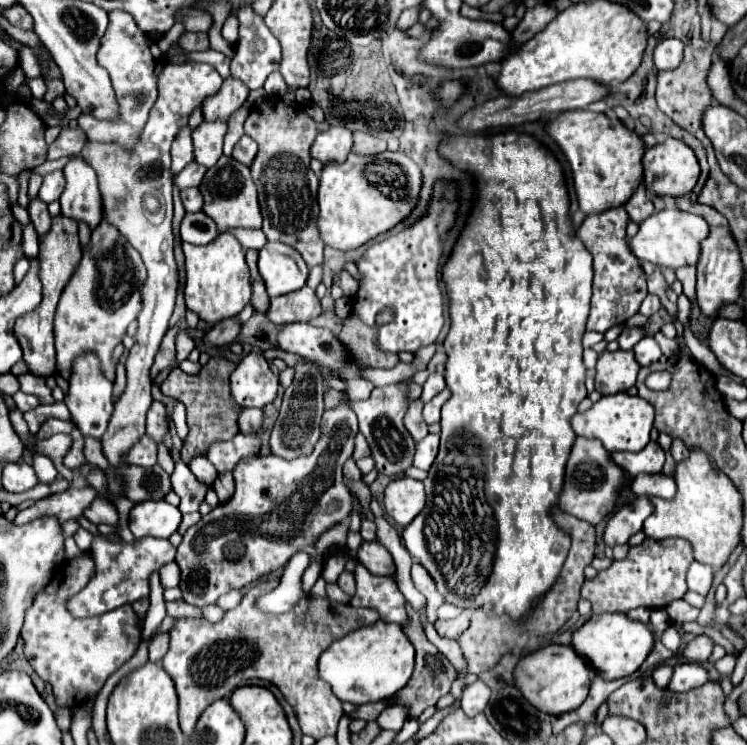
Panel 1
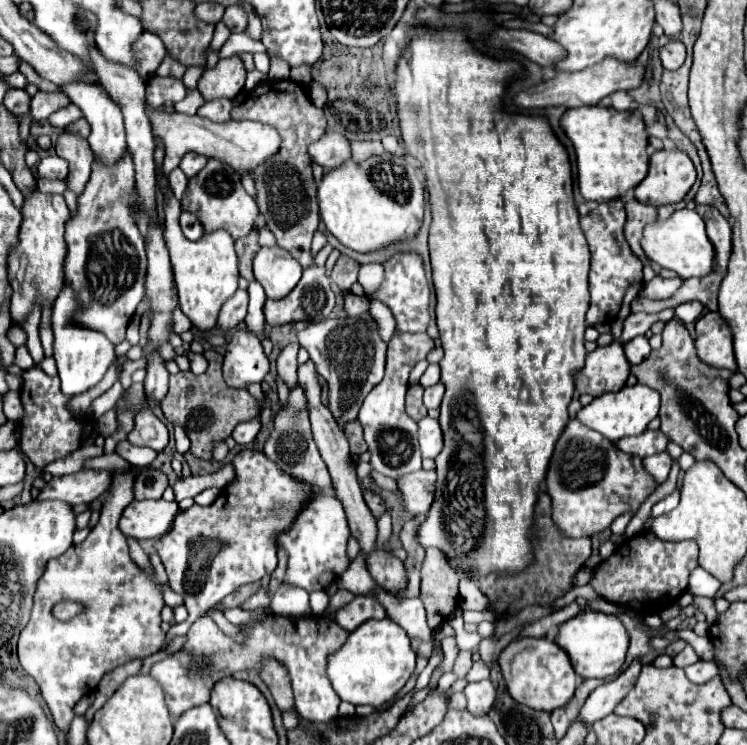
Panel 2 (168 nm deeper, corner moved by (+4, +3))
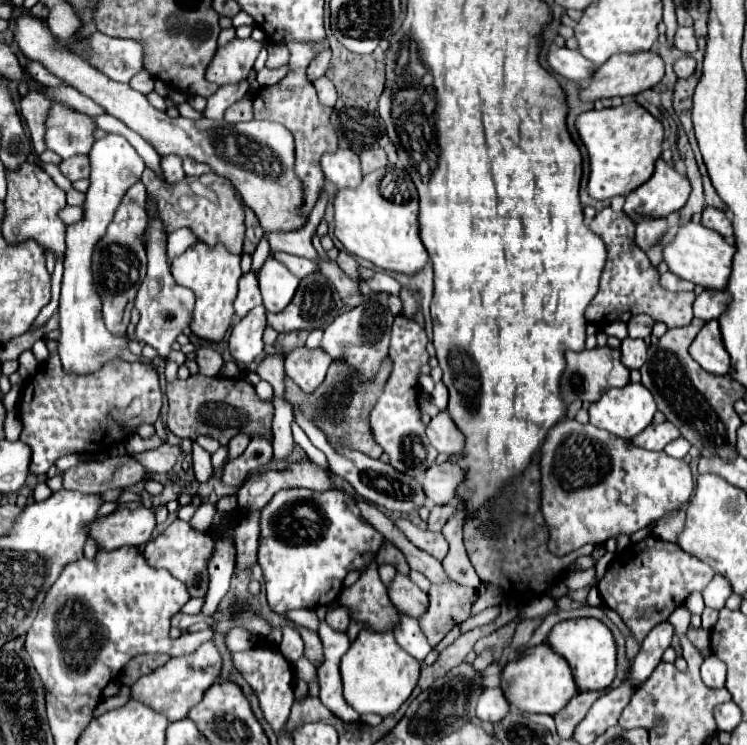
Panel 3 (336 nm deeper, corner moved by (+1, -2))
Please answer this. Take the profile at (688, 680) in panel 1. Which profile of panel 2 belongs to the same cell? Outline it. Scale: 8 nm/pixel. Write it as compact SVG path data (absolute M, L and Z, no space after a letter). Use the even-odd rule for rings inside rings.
M698 660L696 664L686 666L684 672L686 672L686 676L688 676L690 682L694 682L694 684L706 684L714 676L718 676L718 666L716 666L716 662Z

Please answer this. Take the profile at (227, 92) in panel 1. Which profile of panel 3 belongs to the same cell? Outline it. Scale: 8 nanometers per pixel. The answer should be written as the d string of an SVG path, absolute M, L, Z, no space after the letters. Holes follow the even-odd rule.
M233 39L225 47L217 49L211 65L207 67L207 81L215 85L239 85L243 83L261 51L261 43L253 39Z

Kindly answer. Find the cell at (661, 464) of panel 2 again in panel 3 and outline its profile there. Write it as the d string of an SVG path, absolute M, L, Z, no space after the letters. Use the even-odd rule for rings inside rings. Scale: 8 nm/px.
M679 437L679 439L675 439L675 441L671 441L667 447L665 447L665 453L669 455L669 457L675 457L675 459L683 459L687 453L689 453L689 441L687 439L683 439L683 437Z

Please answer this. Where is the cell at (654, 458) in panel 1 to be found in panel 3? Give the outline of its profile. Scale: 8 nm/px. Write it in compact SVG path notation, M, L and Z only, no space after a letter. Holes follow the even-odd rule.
M665 421L661 425L649 425L643 433L639 433L639 437L635 437L631 441L635 447L641 447L641 449L663 451L663 447L667 443L675 441L677 437L679 437L679 429L675 429L675 425Z

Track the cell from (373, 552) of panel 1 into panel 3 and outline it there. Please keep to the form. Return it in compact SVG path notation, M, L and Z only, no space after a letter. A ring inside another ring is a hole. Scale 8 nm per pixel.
M397 573L391 585L387 587L391 603L399 609L399 613L405 613L409 617L421 617L427 611L427 593L421 591L409 575Z

